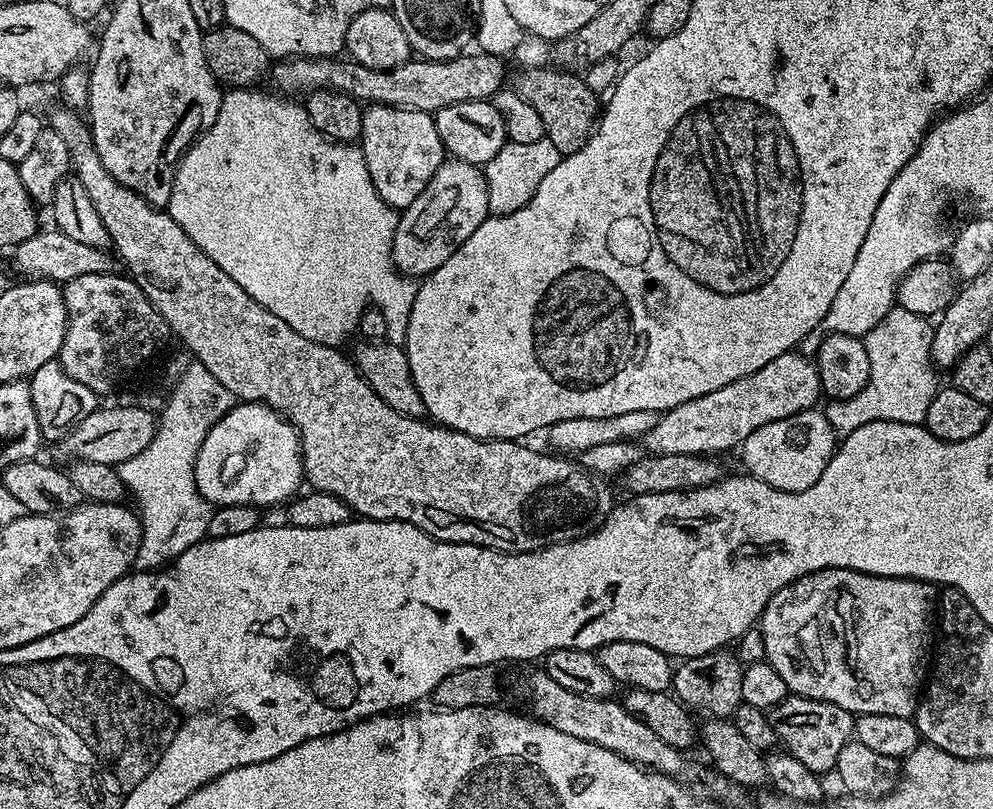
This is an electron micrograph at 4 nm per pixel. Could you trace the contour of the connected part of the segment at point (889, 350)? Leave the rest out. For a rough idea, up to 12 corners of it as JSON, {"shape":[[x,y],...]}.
{"shape":[[896,306],[864,337],[870,378],[823,414],[837,437],[924,424],[933,323]]}

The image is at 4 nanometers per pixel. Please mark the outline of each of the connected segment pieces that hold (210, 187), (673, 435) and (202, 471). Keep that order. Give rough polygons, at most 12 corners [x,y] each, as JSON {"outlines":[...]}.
{"outlines":[[[221,95],[167,212],[290,330],[418,284],[397,209],[303,103]],[[793,350],[659,417],[651,455],[721,454],[816,408],[815,359]],[[237,403],[208,431],[196,482],[213,506],[284,506],[300,433]]]}

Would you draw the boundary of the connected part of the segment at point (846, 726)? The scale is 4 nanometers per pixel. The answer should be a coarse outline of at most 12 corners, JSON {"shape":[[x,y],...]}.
{"shape":[[790,694],[770,709],[777,741],[806,770],[831,773],[856,716]]}

